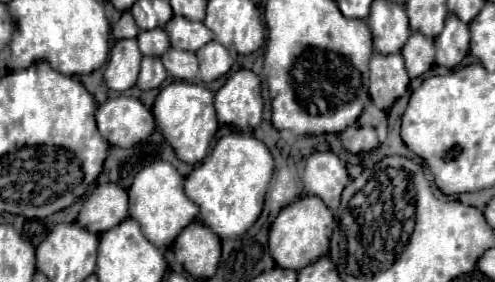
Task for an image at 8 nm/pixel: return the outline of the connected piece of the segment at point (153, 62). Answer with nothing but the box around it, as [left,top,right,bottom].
[137,56,167,90]

